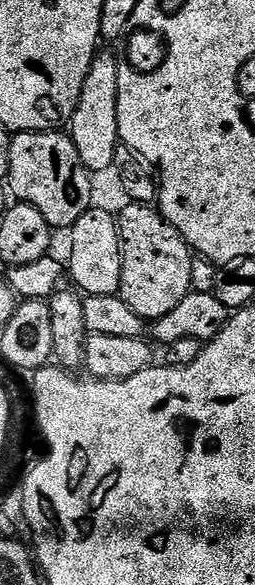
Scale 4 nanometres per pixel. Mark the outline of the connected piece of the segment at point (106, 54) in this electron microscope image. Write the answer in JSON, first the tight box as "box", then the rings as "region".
{"box":[69,49,121,172],"region":[[[103,49],[96,54],[95,60],[89,65],[89,73],[85,77],[77,109],[74,110],[69,124],[71,140],[77,146],[82,163],[90,172],[114,166],[116,149],[121,143],[117,125],[120,66],[120,60],[115,60],[113,52]]]}

